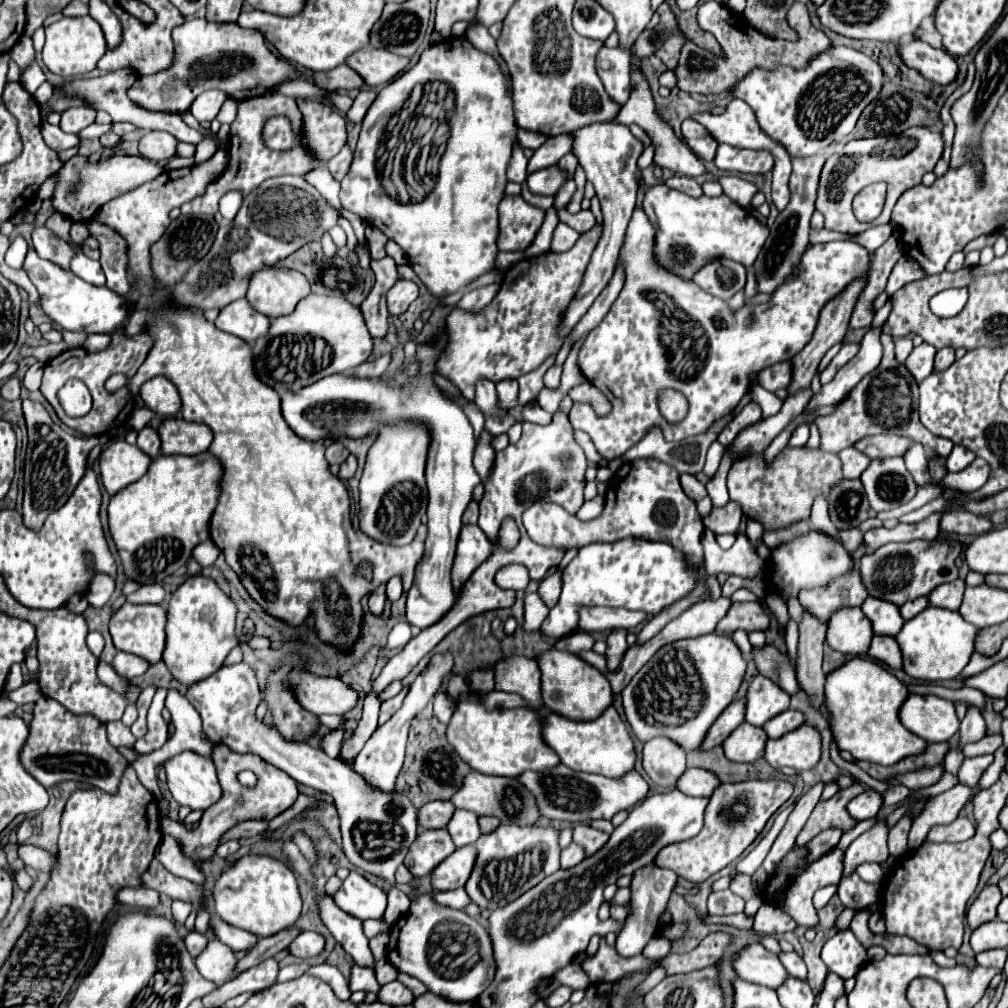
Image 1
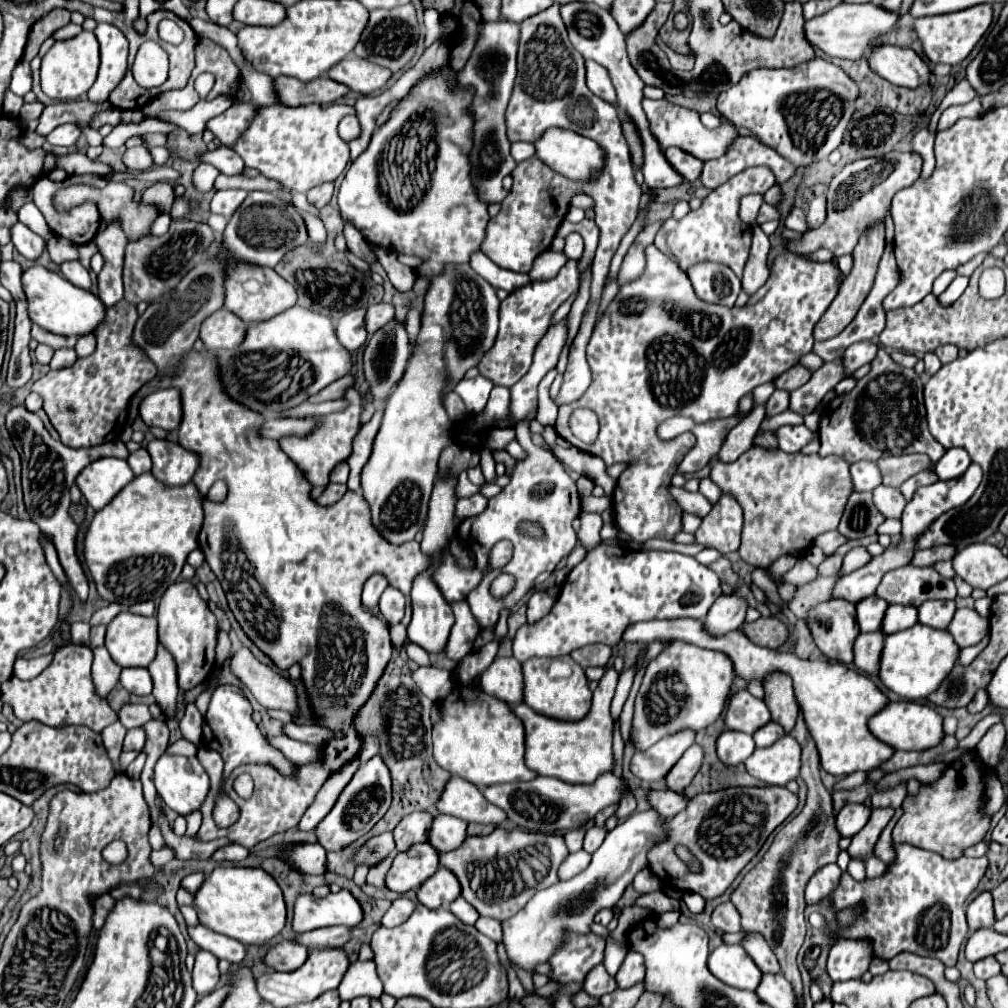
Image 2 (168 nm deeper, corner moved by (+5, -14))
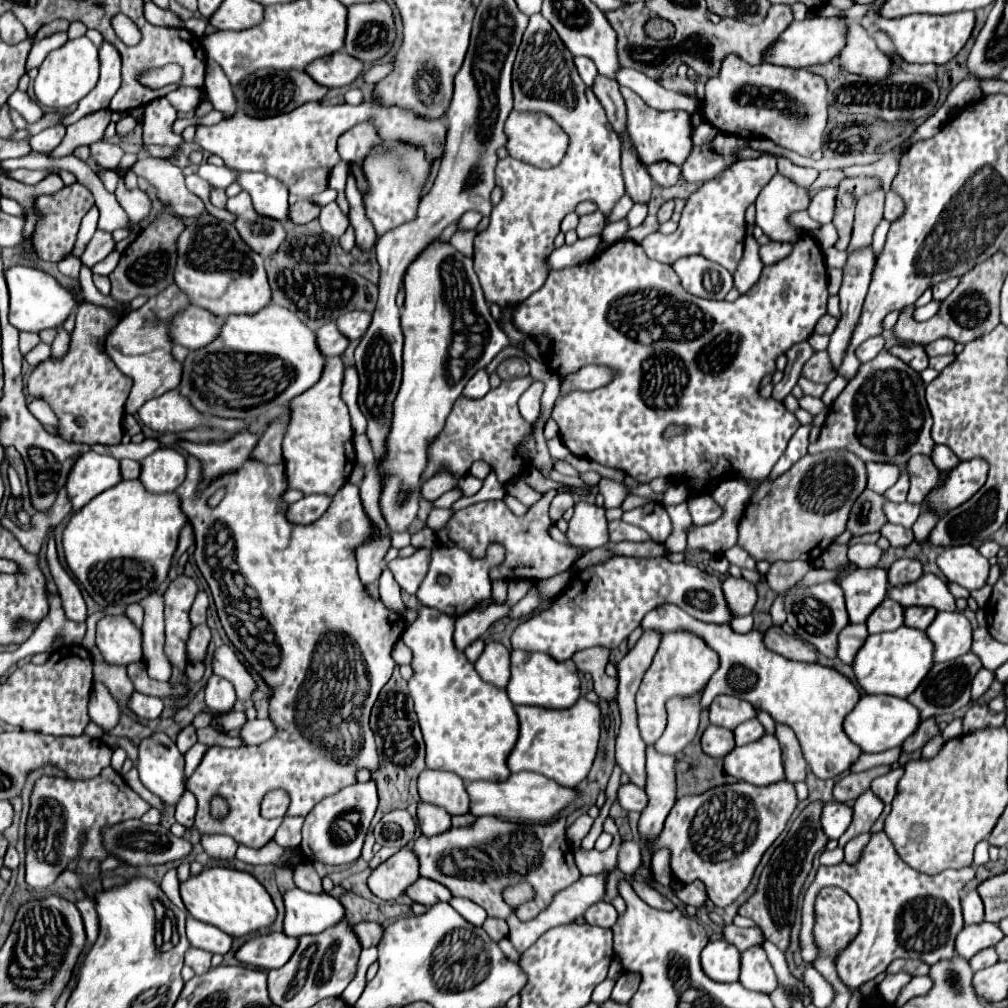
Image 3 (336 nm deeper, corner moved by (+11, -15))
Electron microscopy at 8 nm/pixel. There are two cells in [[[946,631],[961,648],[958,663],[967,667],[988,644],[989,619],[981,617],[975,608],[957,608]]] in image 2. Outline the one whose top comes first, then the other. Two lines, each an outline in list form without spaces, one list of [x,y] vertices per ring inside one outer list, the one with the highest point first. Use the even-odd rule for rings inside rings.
[[[957,608],[946,631],[951,633],[961,649],[978,645],[989,636],[989,619],[981,617],[975,608]]]
[[[984,638],[978,645],[969,646],[967,648],[961,649],[959,654],[958,663],[962,667],[967,667],[973,662],[973,659],[983,651],[984,647],[988,644],[988,638]]]

